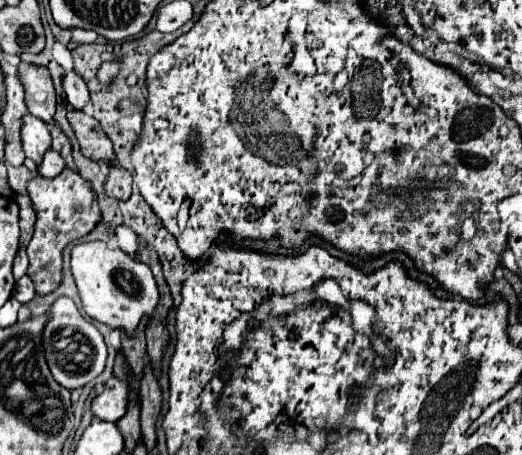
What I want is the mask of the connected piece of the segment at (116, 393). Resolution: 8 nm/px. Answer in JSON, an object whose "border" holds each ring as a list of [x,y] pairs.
{"border":[[[110,378],[106,382],[102,394],[94,396],[92,414],[100,420],[116,422],[124,416],[126,404],[128,404],[128,384],[118,378]]]}

